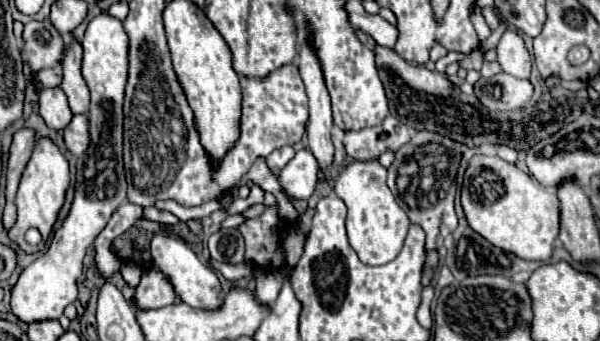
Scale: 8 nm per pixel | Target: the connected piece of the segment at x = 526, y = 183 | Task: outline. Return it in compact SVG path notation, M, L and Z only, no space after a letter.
M476 155L466 169L466 177L462 183L462 207L466 219L474 231L478 231L492 245L518 255L520 259L530 261L548 261L552 257L554 241L560 231L560 201L554 191L546 191L540 183L534 183L528 173L522 173L516 165L500 159L498 155L484 157Z

